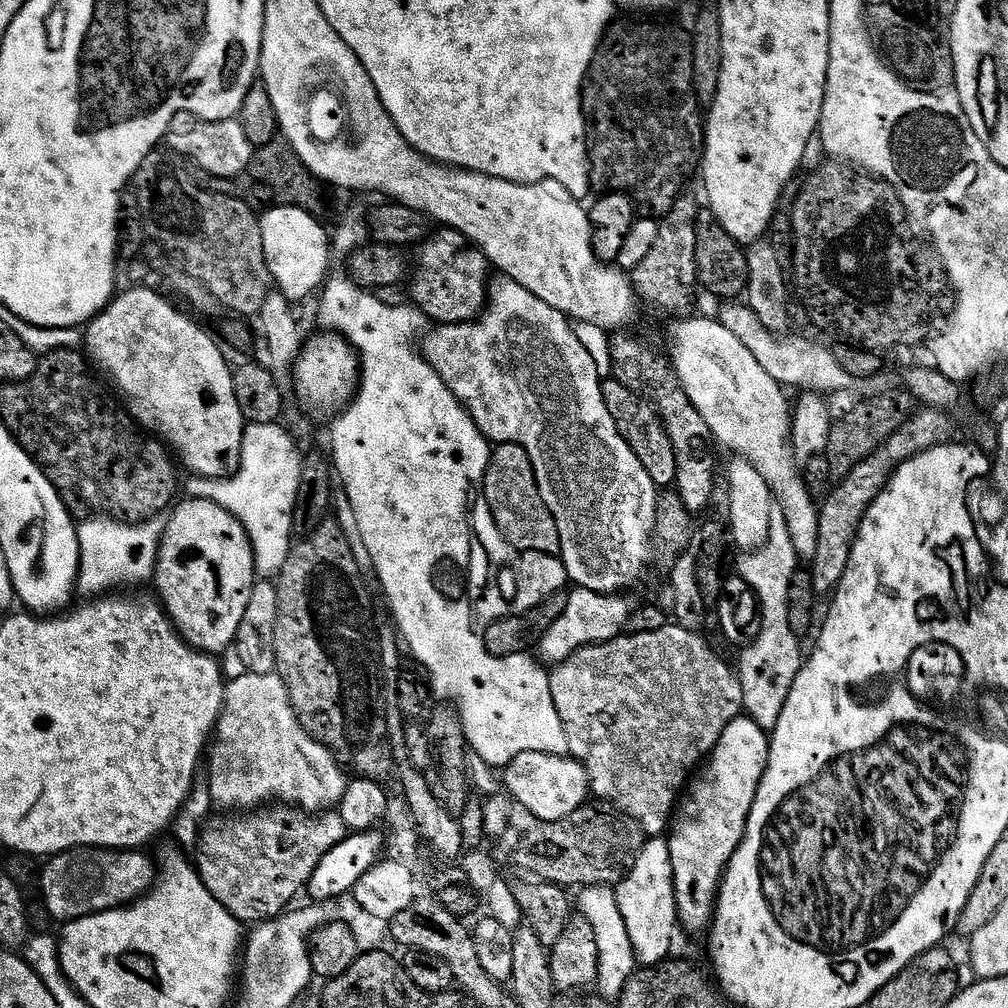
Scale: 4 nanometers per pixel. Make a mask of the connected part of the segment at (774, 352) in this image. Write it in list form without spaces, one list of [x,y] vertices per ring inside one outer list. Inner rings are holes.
[[[728,302],[724,309],[718,313],[718,319],[750,354],[754,354],[755,360],[762,365],[762,370],[770,374],[770,378],[777,380],[785,389],[802,388],[807,393],[831,394],[844,389],[855,389],[856,380],[844,369],[844,364],[824,344],[815,344],[804,336],[792,336],[793,334],[777,334],[771,332],[758,319],[758,314],[748,308],[744,302]]]

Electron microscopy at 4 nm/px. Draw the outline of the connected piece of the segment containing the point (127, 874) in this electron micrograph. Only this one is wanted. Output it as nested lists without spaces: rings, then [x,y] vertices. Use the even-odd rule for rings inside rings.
[[[73,848],[71,852],[57,852],[47,861],[40,876],[40,888],[44,891],[44,904],[48,912],[59,922],[93,916],[96,912],[109,912],[112,908],[125,907],[152,891],[158,880],[158,868],[140,850],[109,850],[107,848]]]

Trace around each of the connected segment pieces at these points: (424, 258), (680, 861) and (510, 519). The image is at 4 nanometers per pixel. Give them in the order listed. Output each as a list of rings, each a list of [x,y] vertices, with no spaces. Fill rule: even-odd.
[[[445,227],[438,231],[442,232],[433,231],[419,245],[420,269],[414,272],[416,285],[412,288],[411,299],[415,307],[440,326],[478,320],[484,315],[488,303],[490,265],[486,254],[452,228]]]
[[[747,714],[737,716],[734,722],[730,722],[730,726],[726,726],[726,730],[722,730],[722,738],[718,738],[711,756],[707,757],[699,773],[700,780],[693,779],[687,785],[670,821],[670,831],[666,839],[674,870],[676,914],[683,931],[685,928],[692,936],[700,936],[703,932],[705,935],[713,925],[716,915],[716,897],[720,895],[720,883],[724,881],[727,866],[734,858],[746,834],[750,808],[754,806],[762,776],[766,774],[769,743],[769,733],[765,732],[762,726],[758,726],[758,722],[754,722]]]
[[[497,444],[492,448],[492,457],[484,479],[484,504],[490,510],[498,530],[506,542],[517,553],[541,551],[544,554],[557,555],[560,551],[558,522],[554,514],[542,502],[534,466],[530,454],[517,444]]]

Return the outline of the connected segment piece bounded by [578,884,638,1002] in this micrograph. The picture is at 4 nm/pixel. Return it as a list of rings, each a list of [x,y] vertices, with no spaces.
[[[593,884],[581,887],[579,892],[579,915],[586,922],[590,922],[590,926],[594,926],[594,942],[598,942],[598,958],[600,959],[599,995],[609,1002],[619,1001],[628,980],[638,970],[638,961],[634,942],[630,938],[630,930],[626,928],[626,922],[622,918],[622,910],[616,897],[616,888],[603,884]]]

